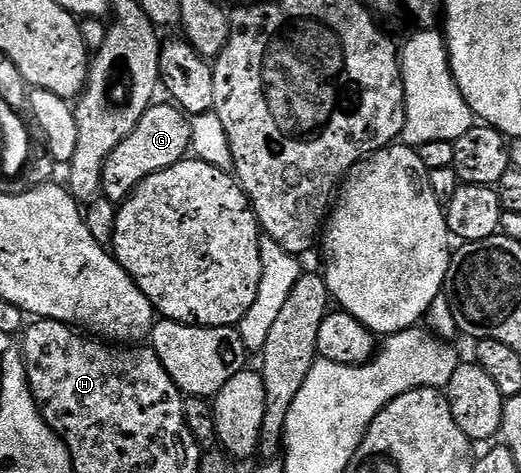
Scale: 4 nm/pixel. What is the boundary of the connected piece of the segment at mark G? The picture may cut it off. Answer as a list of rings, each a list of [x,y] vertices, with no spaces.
[[[170,101],[161,102],[148,108],[137,128],[121,140],[105,162],[101,194],[114,204],[122,204],[149,176],[188,157],[191,150],[191,118]]]

